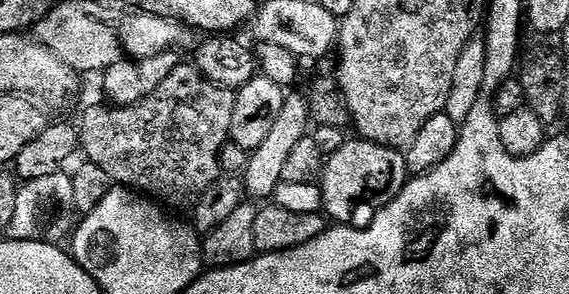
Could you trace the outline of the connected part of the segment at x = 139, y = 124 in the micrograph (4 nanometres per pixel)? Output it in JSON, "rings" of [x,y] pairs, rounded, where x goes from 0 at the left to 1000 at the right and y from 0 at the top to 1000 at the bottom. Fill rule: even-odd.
{"rings":[[[330,214],[311,221],[306,248],[299,248],[299,262],[292,262],[264,330],[227,364],[155,364],[148,395],[137,405],[141,514],[153,551],[181,575],[199,626],[265,670],[297,707],[343,694],[355,656],[387,609],[387,510],[404,480],[404,412],[411,412],[413,320],[402,299],[369,276],[350,228]]]}

